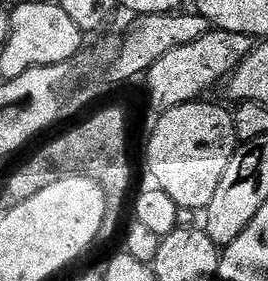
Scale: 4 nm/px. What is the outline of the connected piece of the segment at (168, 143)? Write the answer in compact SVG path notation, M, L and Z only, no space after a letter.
M208 100L186 102L172 110L162 111L151 130L151 139L147 142L147 170L151 173L150 181L161 188L173 199L180 210L206 211L209 200L217 192L217 184L221 184L221 176L225 176L225 168L229 168L229 160L233 160L233 152L237 145L235 137L235 119L230 109L214 106Z

